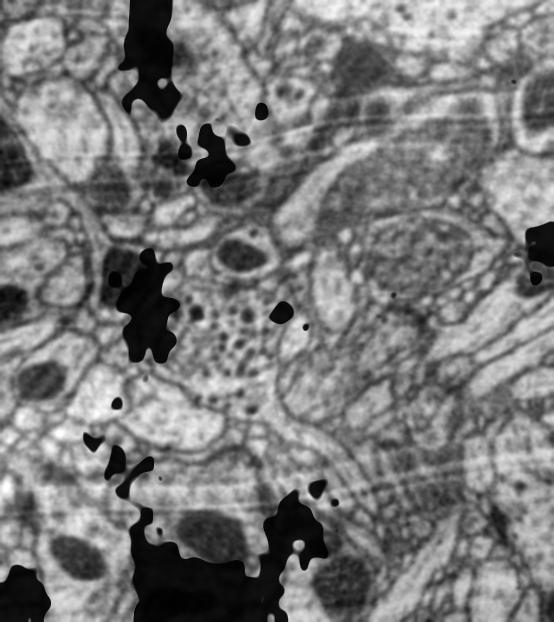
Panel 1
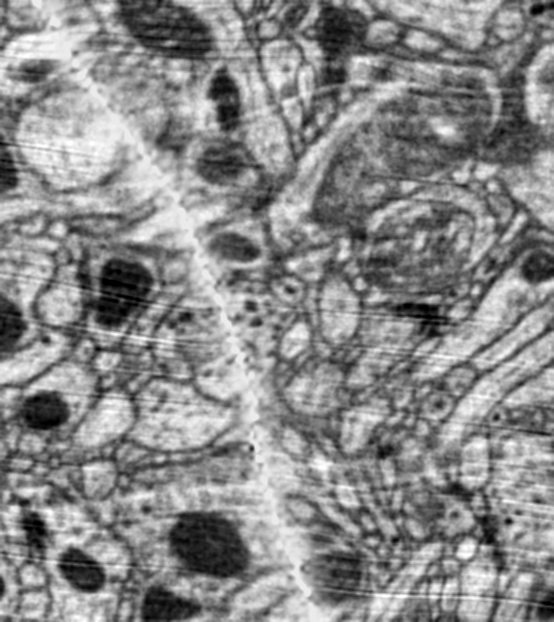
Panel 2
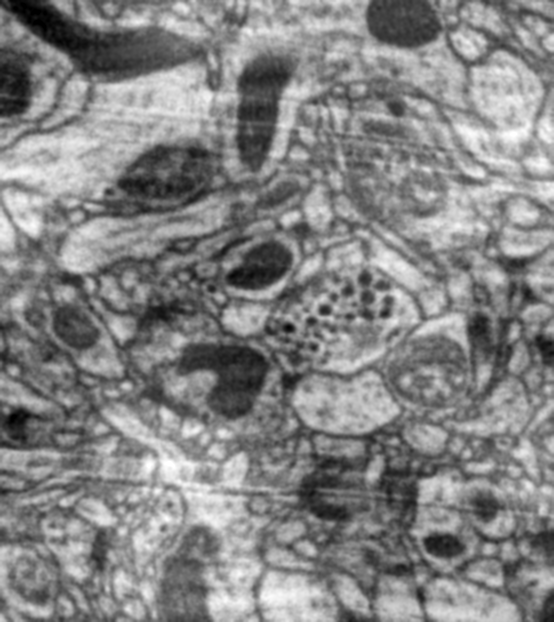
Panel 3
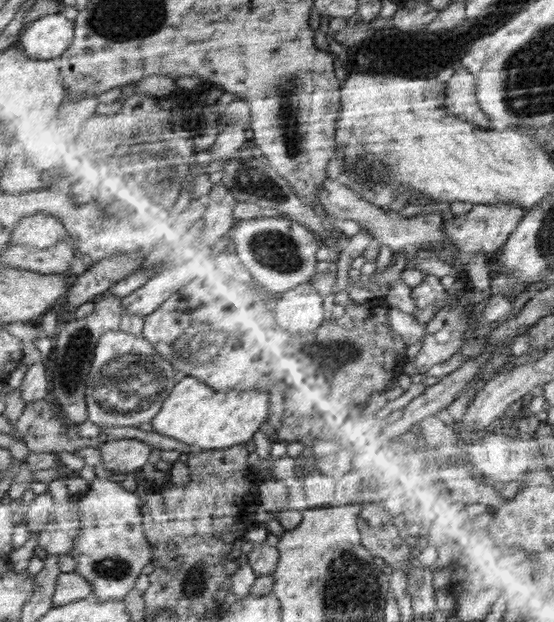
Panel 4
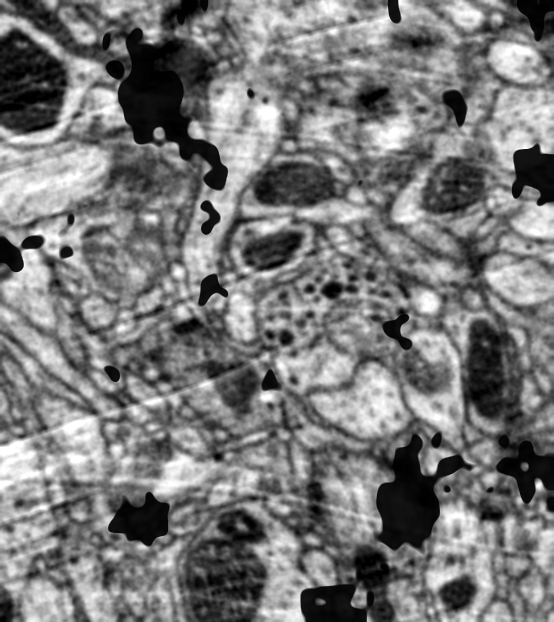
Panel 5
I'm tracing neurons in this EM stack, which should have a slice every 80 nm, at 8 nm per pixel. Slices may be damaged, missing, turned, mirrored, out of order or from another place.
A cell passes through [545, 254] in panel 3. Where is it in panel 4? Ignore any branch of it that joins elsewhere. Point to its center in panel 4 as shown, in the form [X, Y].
[2, 295]

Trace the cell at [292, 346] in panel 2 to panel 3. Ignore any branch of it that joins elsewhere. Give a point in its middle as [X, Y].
[247, 320]

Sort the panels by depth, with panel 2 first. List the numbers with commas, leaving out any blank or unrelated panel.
2, 1, 5, 4, 3

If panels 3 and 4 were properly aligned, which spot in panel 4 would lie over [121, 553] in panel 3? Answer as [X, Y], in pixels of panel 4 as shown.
[426, 576]

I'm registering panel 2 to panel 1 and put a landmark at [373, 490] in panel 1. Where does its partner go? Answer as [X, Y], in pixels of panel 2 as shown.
[373, 491]

